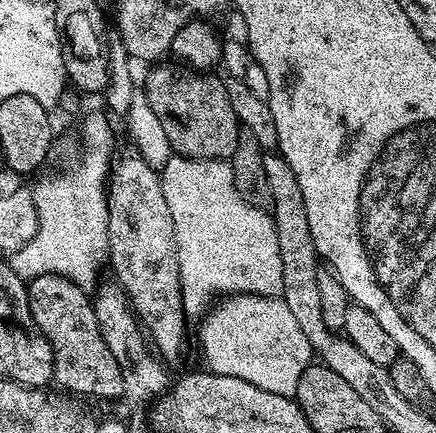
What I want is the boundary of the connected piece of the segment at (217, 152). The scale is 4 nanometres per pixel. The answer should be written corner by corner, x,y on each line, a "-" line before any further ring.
164,65
153,66
156,68
142,83
142,93
150,101
150,109
158,113
173,152
186,158
231,160
242,126
227,97
225,80
216,73
201,73
183,65
160,66

